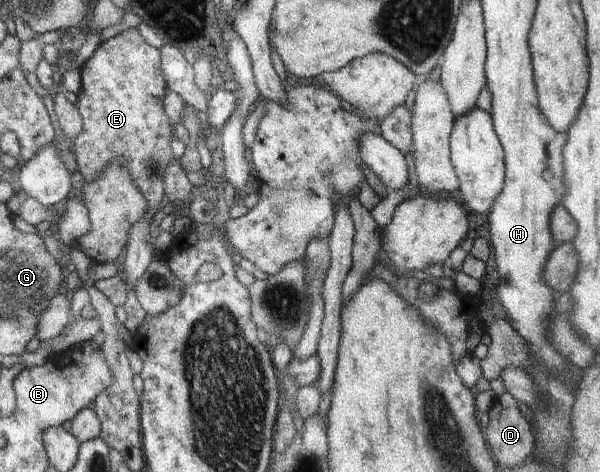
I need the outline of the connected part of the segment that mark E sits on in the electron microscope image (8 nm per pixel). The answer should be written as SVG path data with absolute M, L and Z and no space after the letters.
M130 28L103 41L80 68L83 97L79 98L77 108L82 116L83 130L74 140L78 175L92 183L114 159L125 161L124 168L147 201L144 215L129 227L123 257L119 261L121 272L127 274L128 284L133 288L154 258L155 247L149 243L149 222L161 208L162 177L174 161L169 145L174 128L164 109L168 86L160 60L160 50L147 44L137 28Z

